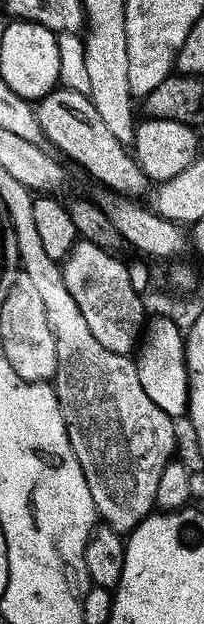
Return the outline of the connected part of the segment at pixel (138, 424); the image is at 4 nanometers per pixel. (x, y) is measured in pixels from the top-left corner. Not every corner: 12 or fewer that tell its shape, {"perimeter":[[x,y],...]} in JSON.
{"perimeter":[[25,203],[21,273],[72,452],[107,523],[155,509],[175,419],[92,336]]}

